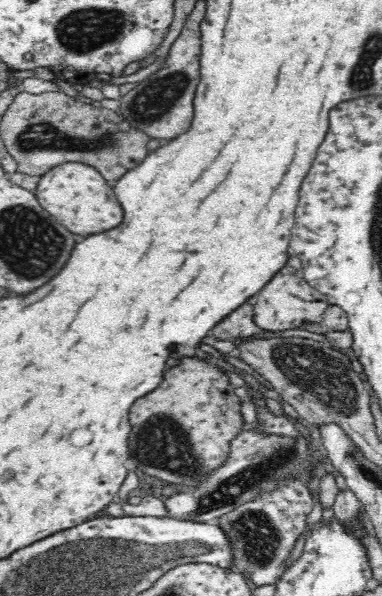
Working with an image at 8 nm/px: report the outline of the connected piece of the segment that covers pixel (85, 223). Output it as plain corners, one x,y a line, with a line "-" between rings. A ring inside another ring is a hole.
67,162
51,168
39,177
34,193
40,206
74,234
98,234
122,222
122,208
112,186
102,178
98,169
84,163

